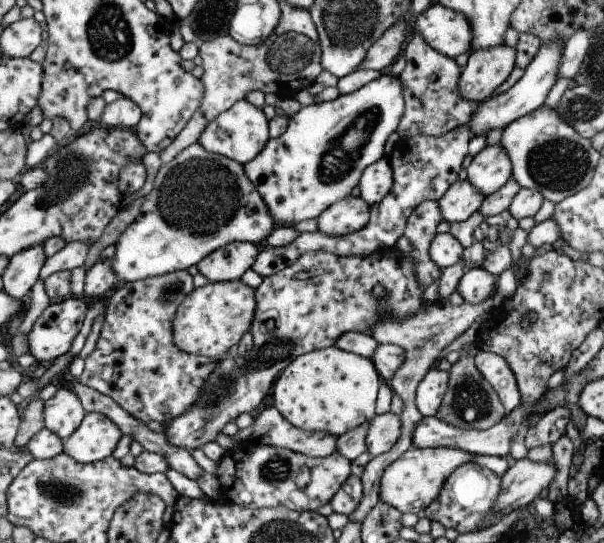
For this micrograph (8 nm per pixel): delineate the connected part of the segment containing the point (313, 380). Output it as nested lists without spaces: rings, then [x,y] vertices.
[[[326,347],[302,356],[297,356],[285,366],[277,380],[273,382],[271,398],[273,407],[286,422],[295,428],[309,430],[309,432],[323,432],[335,438],[345,434],[347,430],[357,428],[359,424],[374,418],[374,404],[381,379],[369,359],[353,353]]]

